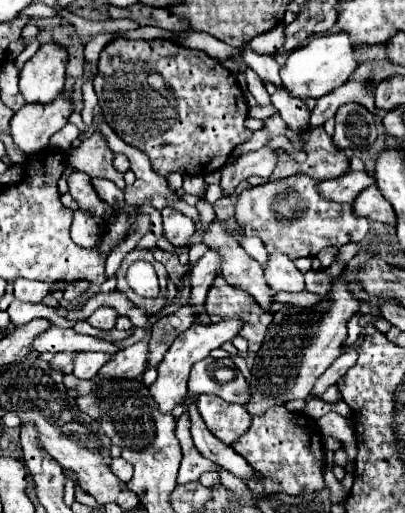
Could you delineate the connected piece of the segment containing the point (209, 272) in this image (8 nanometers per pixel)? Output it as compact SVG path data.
M208 250L202 260L198 264L194 264L192 272L190 272L190 286L192 286L192 294L190 294L190 306L194 306L194 322L198 322L198 314L204 308L204 300L208 294L208 288L212 284L212 280L218 276L220 272L220 256L214 250Z

